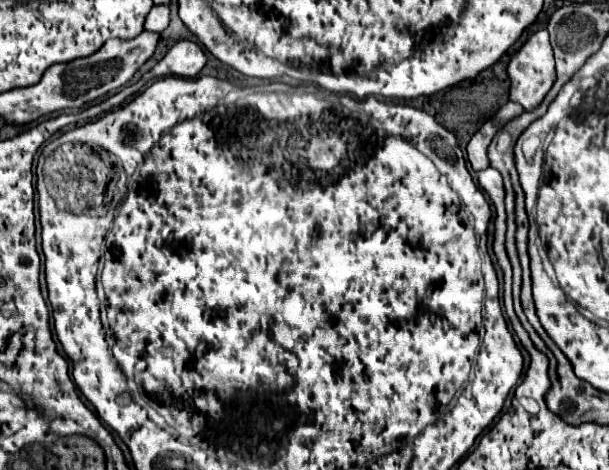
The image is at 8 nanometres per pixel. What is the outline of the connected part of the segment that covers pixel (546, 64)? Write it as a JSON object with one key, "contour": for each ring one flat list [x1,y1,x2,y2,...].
{"contour":[[546,29,532,33,528,37,528,41,512,55,512,59,508,63,508,77,510,77,510,101,520,103,524,109,532,109,544,99,544,95,548,93,548,89,552,87,552,83,556,79,554,55,552,55,552,47,550,47]]}

